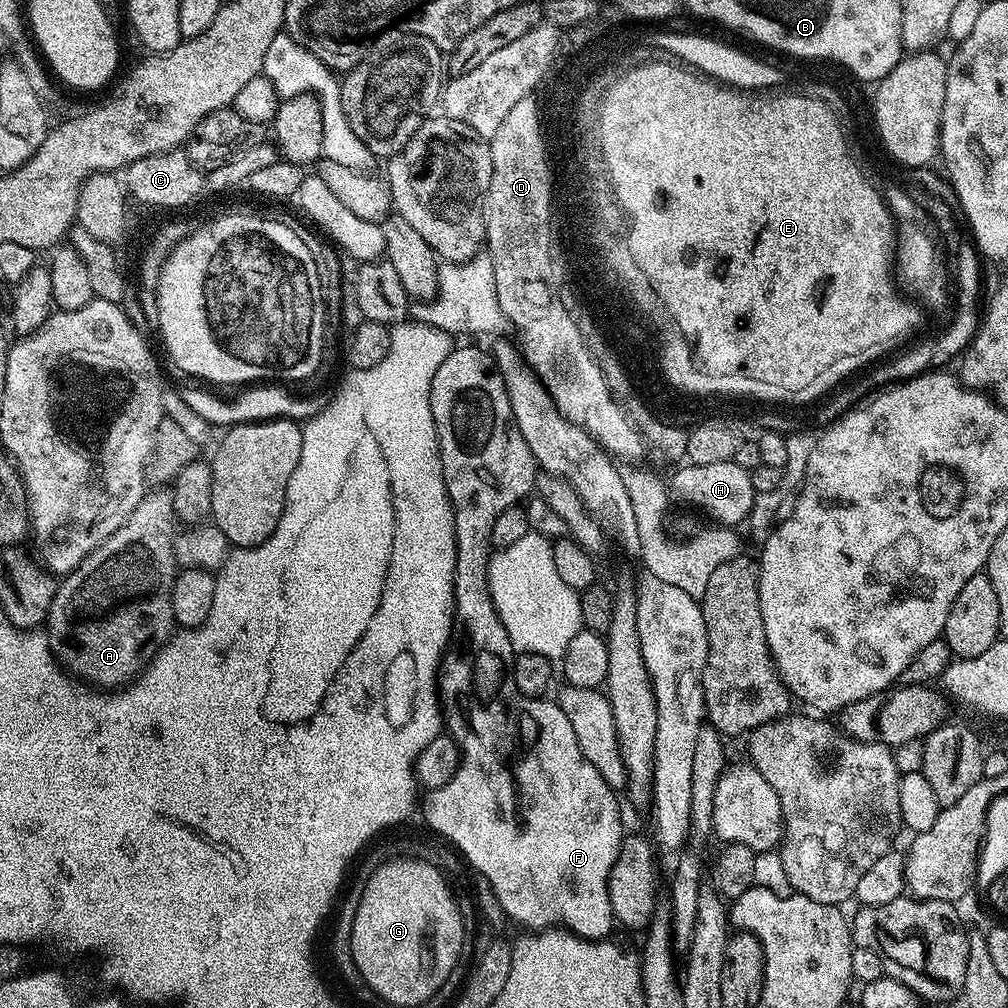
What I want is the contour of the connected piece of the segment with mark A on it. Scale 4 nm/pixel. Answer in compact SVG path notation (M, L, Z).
M167 487L145 491L128 521L106 541L110 551L133 552L136 556L103 556L103 551L97 550L59 581L48 611L46 635L52 656L65 672L96 690L119 690L131 685L172 639L177 627L172 587L178 575L172 527L177 524L171 491Z

